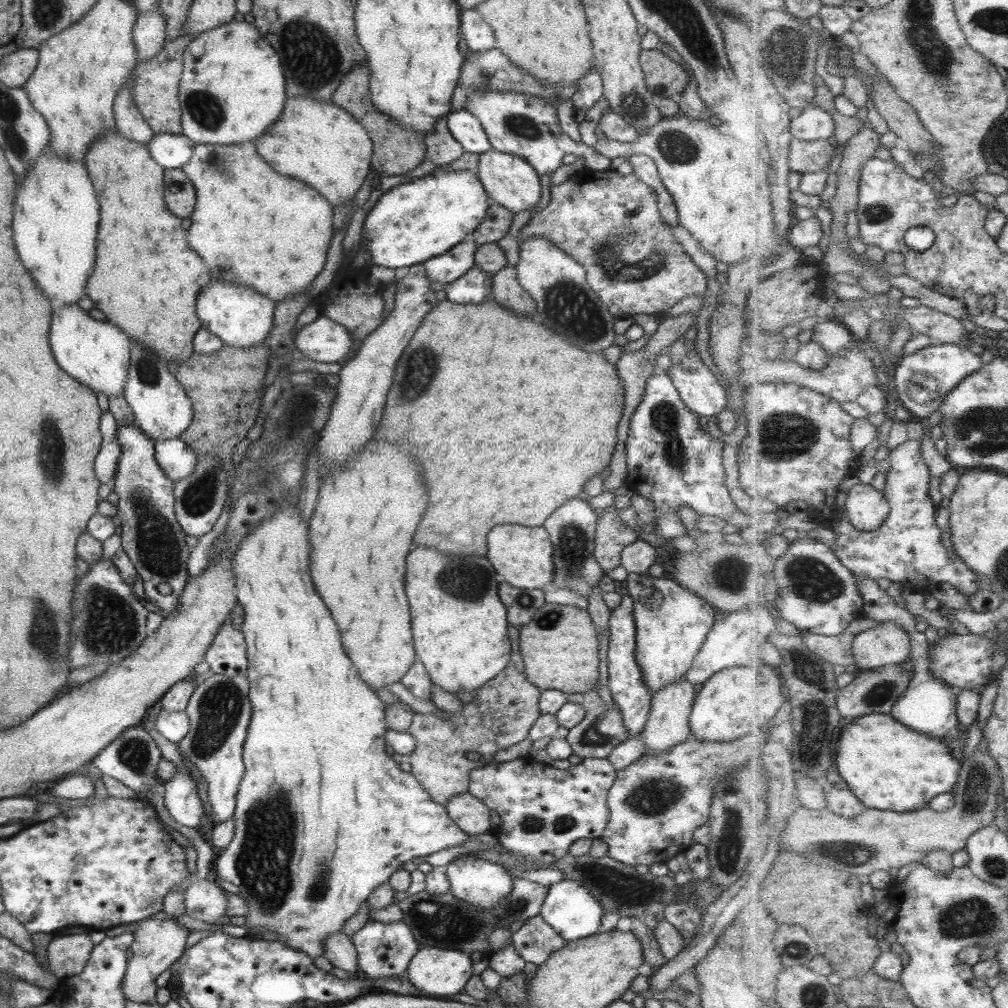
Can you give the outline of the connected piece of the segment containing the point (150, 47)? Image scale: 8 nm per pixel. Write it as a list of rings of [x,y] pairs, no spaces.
[[[158,2],[150,11],[139,13],[133,23],[133,46],[135,63],[153,58],[161,50],[165,38],[165,19],[158,9]]]

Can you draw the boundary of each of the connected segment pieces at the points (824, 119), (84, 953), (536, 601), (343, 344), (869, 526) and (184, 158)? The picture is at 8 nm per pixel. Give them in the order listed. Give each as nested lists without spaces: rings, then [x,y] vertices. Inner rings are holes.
[[[808,107],[790,124],[790,131],[794,138],[805,140],[821,140],[833,137],[835,120],[823,108]]]
[[[70,934],[51,939],[46,956],[48,970],[59,980],[80,974],[93,949],[89,935]]]
[[[501,582],[498,586],[498,598],[505,605],[508,624],[519,627],[529,622],[533,613],[545,604],[543,594],[542,589],[524,590]]]
[[[323,314],[298,328],[292,338],[294,348],[302,356],[321,364],[339,362],[349,352],[352,341],[345,327]]]
[[[857,484],[850,488],[845,501],[845,515],[859,531],[875,532],[888,521],[889,502],[882,492],[870,484]]]
[[[182,133],[153,135],[145,144],[151,158],[164,169],[180,169],[187,164],[194,142]]]

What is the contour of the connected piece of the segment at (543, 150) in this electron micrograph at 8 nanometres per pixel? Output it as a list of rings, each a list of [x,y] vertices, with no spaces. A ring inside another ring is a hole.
[[[471,91],[468,95],[464,109],[479,121],[491,149],[521,157],[539,176],[553,172],[560,166],[561,157],[569,153],[583,156],[585,168],[595,172],[616,165],[612,160],[597,154],[590,146],[581,142],[576,144],[569,139],[559,128],[555,108],[541,97],[511,91]]]

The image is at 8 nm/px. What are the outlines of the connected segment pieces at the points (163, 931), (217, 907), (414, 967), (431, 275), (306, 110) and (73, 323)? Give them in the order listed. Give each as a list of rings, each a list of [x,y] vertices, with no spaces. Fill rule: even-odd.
[[[147,918],[139,921],[137,928],[132,932],[133,941],[130,949],[133,954],[131,959],[127,961],[121,985],[121,992],[125,1000],[139,1002],[139,1004],[156,1004],[155,992],[157,988],[154,980],[183,955],[185,940],[189,932],[188,929],[177,926],[177,922],[173,919],[159,921]]]
[[[195,880],[184,890],[184,914],[193,920],[215,922],[226,914],[227,899],[227,892],[215,880]]]
[[[421,947],[411,958],[405,976],[411,986],[421,993],[421,996],[435,998],[451,997],[459,992],[461,993],[464,984],[471,978],[471,975],[473,975],[472,963],[468,955],[457,950]]]
[[[465,239],[451,246],[448,251],[428,258],[422,263],[426,277],[430,282],[441,282],[443,285],[453,282],[473,267],[476,246],[475,242]]]
[[[301,96],[299,98],[287,98],[277,120],[270,124],[264,130],[264,133],[256,136],[252,143],[255,145],[258,155],[275,172],[291,176],[309,185],[314,191],[325,197],[325,200],[330,202],[331,206],[353,198],[371,169],[372,142],[366,130],[350,113],[337,108],[330,101],[317,102],[313,98],[301,98]]]
[[[77,303],[53,308],[49,322],[49,346],[59,368],[75,381],[90,388],[94,394],[99,391],[107,398],[109,395],[122,396],[129,366],[130,340],[127,336],[121,334],[117,326],[93,319]]]

